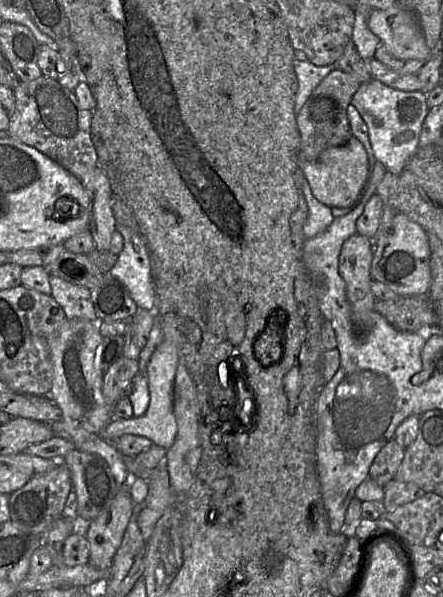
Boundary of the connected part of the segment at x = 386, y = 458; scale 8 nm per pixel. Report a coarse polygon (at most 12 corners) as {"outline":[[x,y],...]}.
{"outline":[[390,440],[373,460],[368,479],[391,482],[405,448]]}

